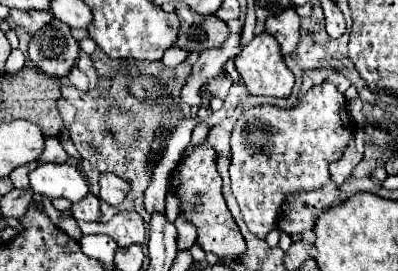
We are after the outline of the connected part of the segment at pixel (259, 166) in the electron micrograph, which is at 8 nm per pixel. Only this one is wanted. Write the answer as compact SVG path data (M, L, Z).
M321 83L313 85L301 99L297 107L281 109L273 105L257 105L253 109L247 109L237 119L233 131L231 131L231 191L237 199L243 219L259 239L265 239L265 235L275 227L275 219L279 213L279 207L287 193L295 191L311 191L317 187L323 187L329 183L329 165L337 161L343 155L343 149L347 147L349 139L353 137L355 125L347 117L347 101L341 91L333 83Z

